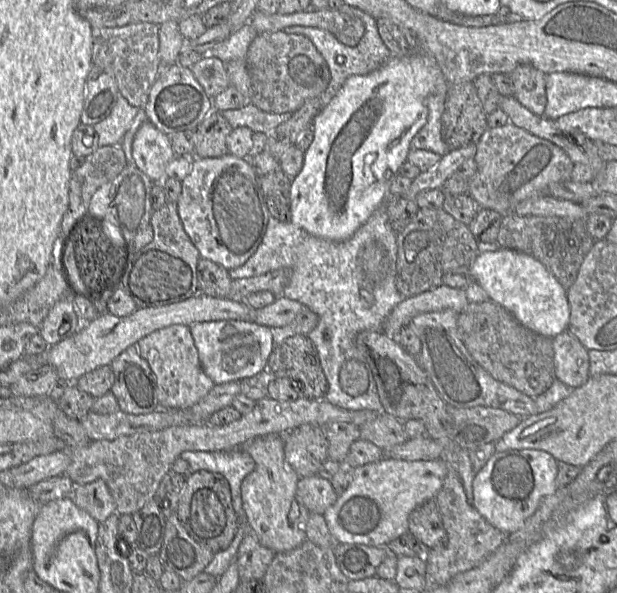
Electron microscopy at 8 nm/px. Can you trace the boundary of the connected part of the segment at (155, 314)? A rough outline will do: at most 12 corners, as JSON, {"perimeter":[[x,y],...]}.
{"perimeter":[[199,293],[118,317],[98,315],[36,356],[58,378],[111,362],[154,331],[250,321],[245,301]]}

